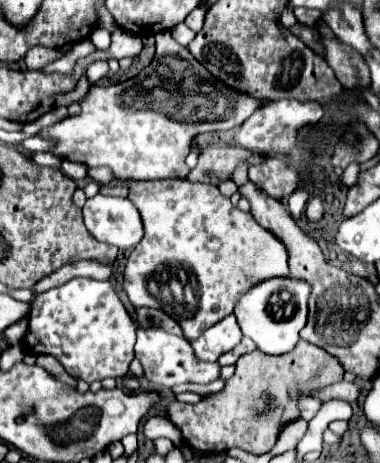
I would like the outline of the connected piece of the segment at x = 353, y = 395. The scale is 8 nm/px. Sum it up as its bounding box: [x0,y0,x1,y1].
[313,381,363,401]

